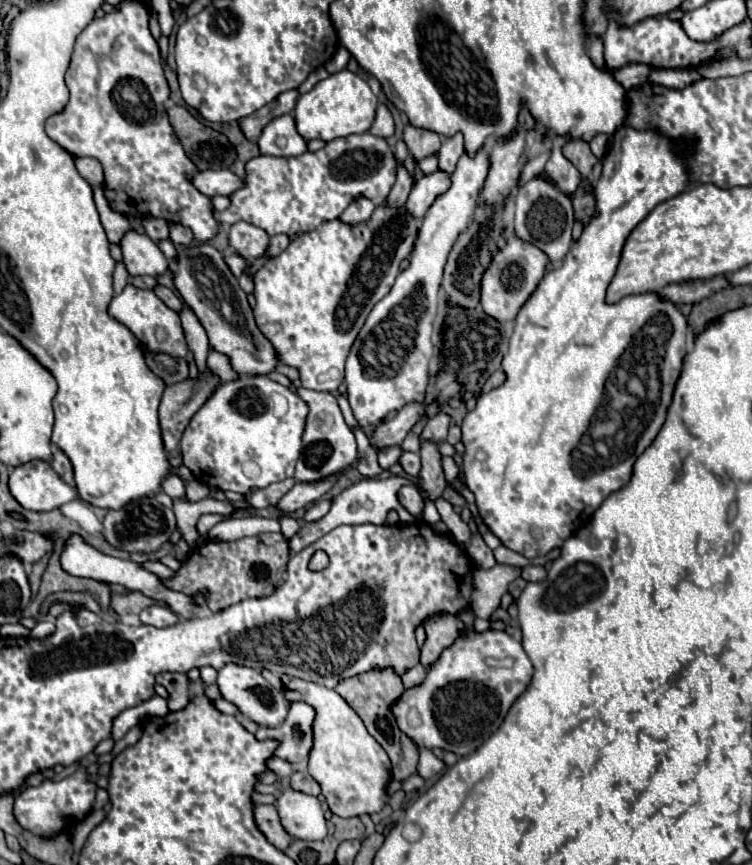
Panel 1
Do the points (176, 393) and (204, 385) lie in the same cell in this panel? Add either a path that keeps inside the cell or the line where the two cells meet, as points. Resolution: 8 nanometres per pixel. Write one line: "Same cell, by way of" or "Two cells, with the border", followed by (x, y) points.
Same cell, by way of (190, 389)

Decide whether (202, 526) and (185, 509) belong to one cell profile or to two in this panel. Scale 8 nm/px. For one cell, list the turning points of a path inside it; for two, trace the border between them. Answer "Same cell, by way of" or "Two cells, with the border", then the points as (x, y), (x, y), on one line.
Two cells, with the border (200, 545), (201, 535), (197, 530), (197, 522), (199, 521), (199, 518), (202, 515), (212, 513), (230, 515)

